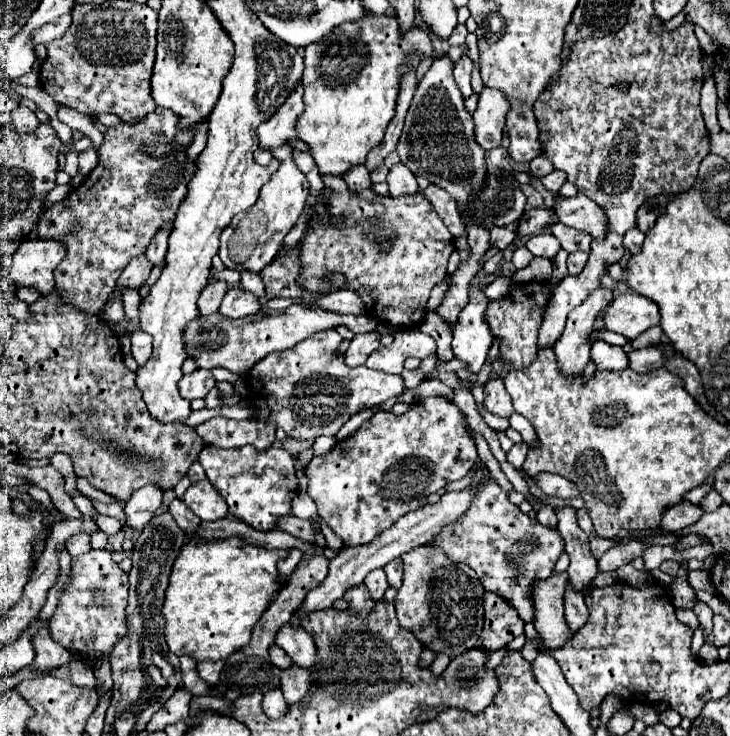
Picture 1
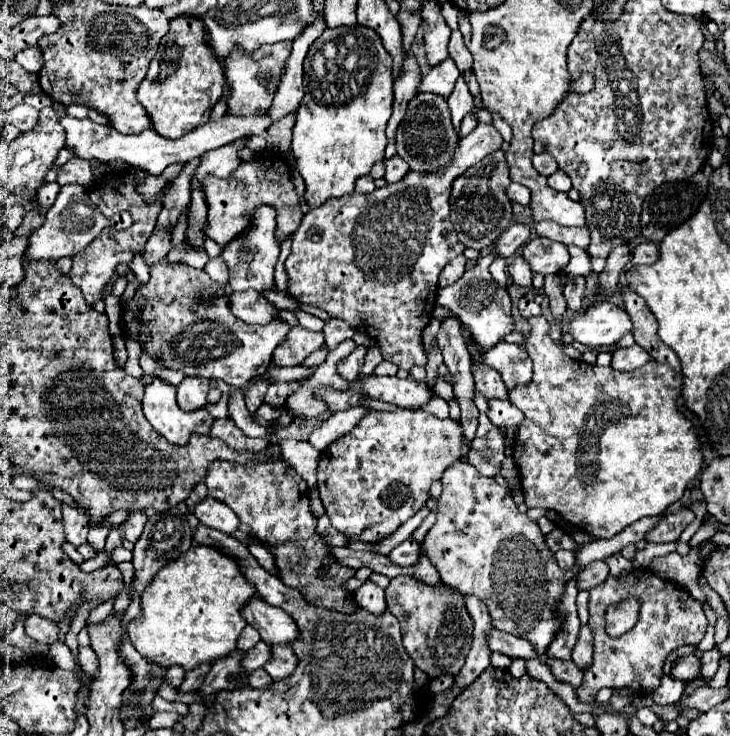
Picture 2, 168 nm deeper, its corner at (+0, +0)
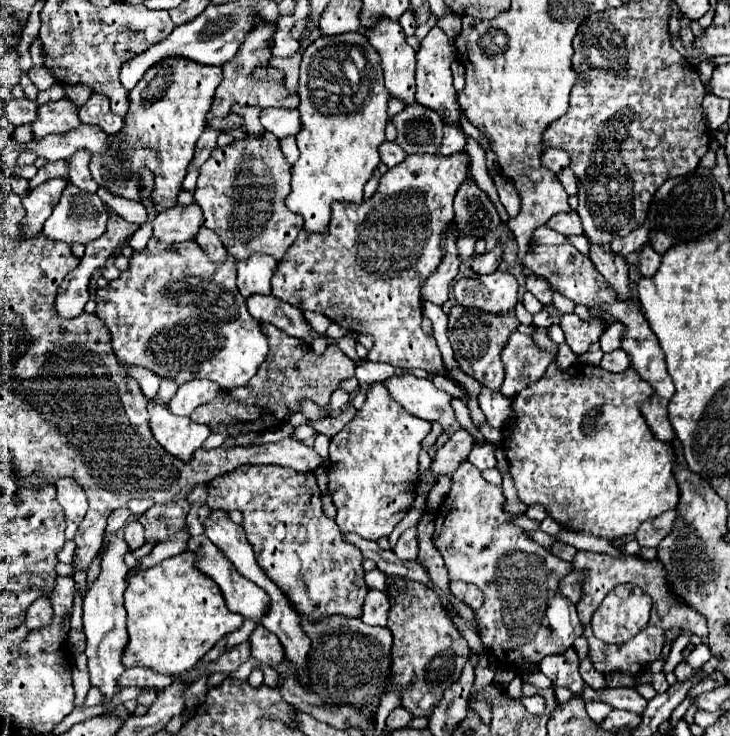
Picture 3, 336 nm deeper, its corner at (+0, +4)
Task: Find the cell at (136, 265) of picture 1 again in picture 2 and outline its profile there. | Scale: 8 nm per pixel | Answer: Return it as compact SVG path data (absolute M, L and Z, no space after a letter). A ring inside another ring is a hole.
M154 230L152 236L150 236L150 240L144 246L142 258L144 258L144 262L148 266L152 266L152 264L160 262L170 252L170 248L172 248L170 246L170 234L160 234L158 230Z

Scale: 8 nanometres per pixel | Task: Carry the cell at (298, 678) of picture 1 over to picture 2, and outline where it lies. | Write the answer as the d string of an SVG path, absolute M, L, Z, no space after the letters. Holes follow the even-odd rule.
M272 646L272 662L268 662L264 670L272 676L272 680L286 680L294 674L296 666L298 660L290 646Z

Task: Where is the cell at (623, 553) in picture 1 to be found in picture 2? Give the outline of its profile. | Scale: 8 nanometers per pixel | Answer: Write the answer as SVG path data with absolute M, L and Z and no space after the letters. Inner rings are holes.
M596 560L596 562L590 562L580 574L578 574L578 582L580 582L580 590L586 588L594 588L598 584L602 584L606 580L606 576L610 574L608 570L608 564L604 560Z

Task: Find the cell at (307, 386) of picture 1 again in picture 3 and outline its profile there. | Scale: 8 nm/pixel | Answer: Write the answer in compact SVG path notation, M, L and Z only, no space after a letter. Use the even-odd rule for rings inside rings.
M404 374L388 378L386 386L406 412L428 422L438 422L446 434L454 434L460 428L450 404L452 396L438 390L432 380Z

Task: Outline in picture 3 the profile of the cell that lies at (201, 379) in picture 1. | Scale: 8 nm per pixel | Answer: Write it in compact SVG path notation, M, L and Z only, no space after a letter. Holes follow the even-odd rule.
M208 380L186 382L186 386L180 386L174 398L168 402L168 408L176 416L190 416L198 406L216 398L218 392L220 392L220 386Z

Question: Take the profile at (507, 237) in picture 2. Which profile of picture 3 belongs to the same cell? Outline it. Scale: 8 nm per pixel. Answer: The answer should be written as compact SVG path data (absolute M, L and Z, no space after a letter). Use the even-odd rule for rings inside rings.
M494 248L494 250L490 250L490 252L486 252L484 256L480 254L480 256L476 256L474 260L472 260L472 264L470 264L470 268L472 268L472 272L476 272L476 274L492 274L492 272L496 272L496 268L498 268L498 264L502 262L502 250L500 248Z

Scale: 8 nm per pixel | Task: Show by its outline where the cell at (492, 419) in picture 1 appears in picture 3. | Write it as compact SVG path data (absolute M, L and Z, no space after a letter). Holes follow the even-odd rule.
M423 301L423 315L431 319L433 326L433 337L435 338L438 348L441 352L444 365L448 368L458 368L458 363L454 358L450 341L448 339L448 317L440 306L431 302Z

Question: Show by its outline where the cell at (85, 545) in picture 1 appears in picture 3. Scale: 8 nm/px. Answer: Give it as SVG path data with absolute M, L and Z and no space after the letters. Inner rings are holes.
M74 478L56 480L56 500L66 512L66 540L74 540L74 534L88 510L88 500L82 486Z

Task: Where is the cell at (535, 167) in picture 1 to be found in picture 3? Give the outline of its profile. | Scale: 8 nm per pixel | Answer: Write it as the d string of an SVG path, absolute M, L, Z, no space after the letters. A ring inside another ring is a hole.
M548 148L542 154L542 164L552 170L552 172L562 172L564 168L568 168L570 164L570 156L564 154L564 150L556 150L556 148Z

